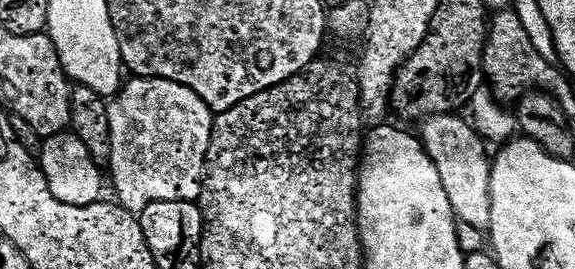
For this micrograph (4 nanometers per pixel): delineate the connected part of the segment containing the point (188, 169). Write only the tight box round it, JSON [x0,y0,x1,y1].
[108,78,214,213]

